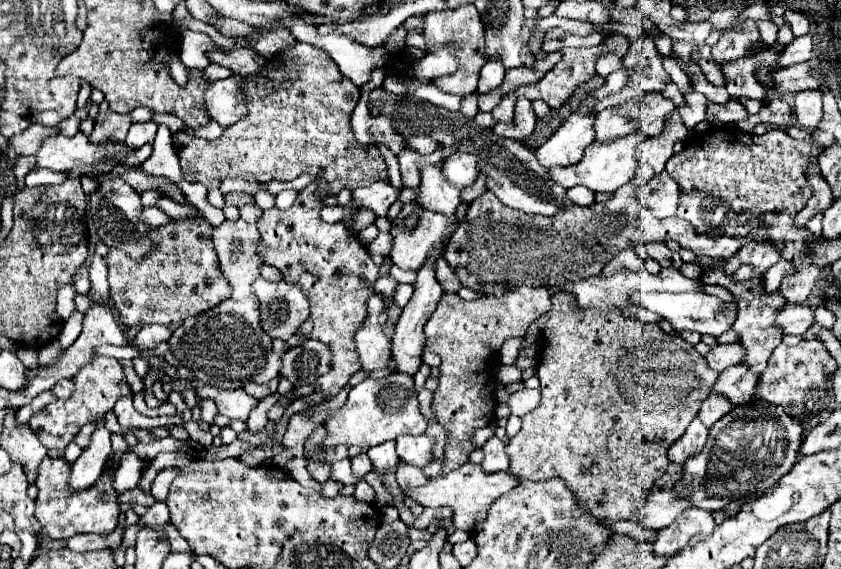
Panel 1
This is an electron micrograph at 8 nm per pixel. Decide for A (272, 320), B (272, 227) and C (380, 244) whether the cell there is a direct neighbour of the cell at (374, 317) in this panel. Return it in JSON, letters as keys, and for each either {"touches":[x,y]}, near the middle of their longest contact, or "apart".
{"A":"apart","B":{"touches":[359,328]},"C":"apart"}

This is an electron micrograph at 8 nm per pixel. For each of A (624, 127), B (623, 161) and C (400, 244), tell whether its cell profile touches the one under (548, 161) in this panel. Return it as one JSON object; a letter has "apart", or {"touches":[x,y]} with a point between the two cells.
{"A":{"touches":[593,127]},"B":{"touches":[574,163]},"C":"apart"}

